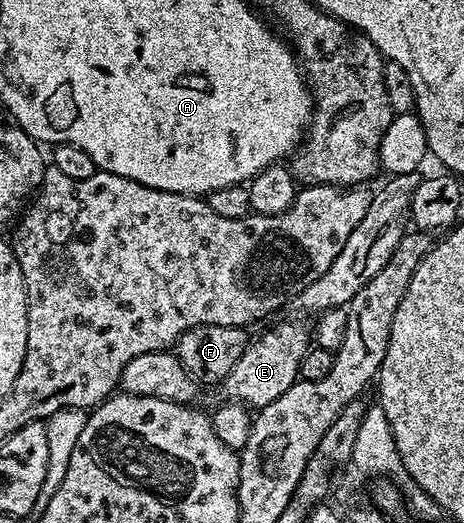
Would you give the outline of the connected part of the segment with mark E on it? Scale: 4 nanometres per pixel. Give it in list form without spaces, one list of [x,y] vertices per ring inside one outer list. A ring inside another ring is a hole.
[[[286,322],[270,329],[260,341],[253,341],[222,383],[231,401],[259,410],[291,389],[299,379],[299,364],[312,346],[311,331]]]

